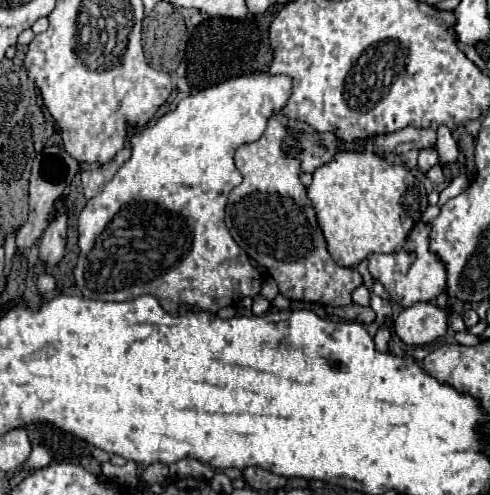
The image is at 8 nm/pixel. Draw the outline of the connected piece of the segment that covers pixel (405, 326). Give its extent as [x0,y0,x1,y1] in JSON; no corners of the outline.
[395,302,449,346]

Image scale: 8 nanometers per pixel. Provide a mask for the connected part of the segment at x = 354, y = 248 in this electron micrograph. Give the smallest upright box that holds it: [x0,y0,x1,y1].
[307,152,427,268]

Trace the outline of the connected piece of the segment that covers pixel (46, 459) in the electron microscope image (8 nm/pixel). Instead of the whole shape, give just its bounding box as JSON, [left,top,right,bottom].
[29,446,51,468]

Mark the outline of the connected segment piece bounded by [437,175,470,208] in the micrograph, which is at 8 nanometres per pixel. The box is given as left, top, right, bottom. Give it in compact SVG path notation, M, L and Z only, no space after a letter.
M460 175L449 183L450 185L446 187L439 194L438 206L441 208L447 200L459 195L469 184L470 181L465 175Z

